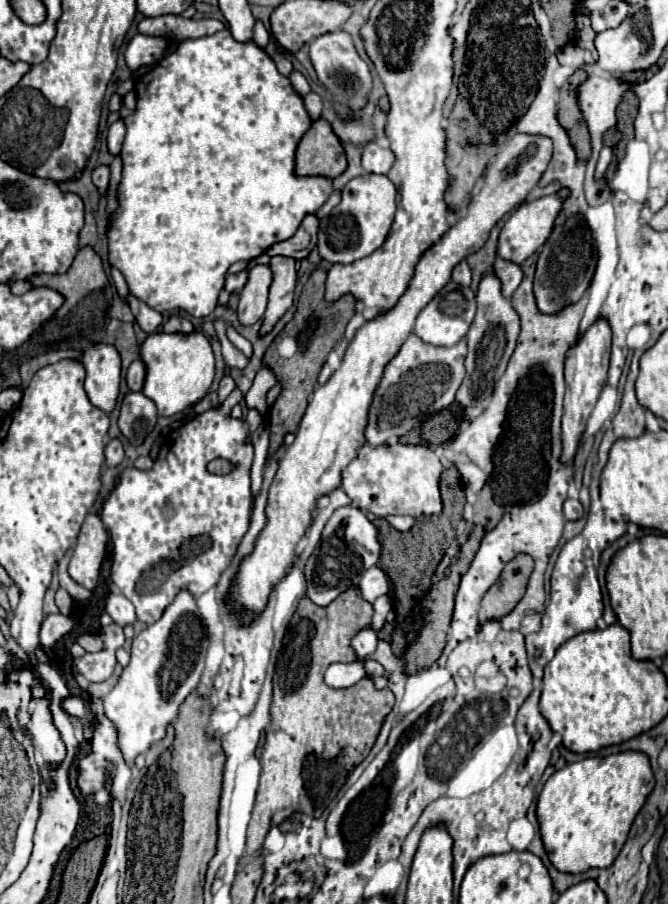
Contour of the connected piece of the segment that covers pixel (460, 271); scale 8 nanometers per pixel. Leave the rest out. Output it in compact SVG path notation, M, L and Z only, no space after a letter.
M459 262L455 268L453 268L453 276L451 276L453 282L461 284L461 286L469 286L471 284L471 270L467 266L467 262Z

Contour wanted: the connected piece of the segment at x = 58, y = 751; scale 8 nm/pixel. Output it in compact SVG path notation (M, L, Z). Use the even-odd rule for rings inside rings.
M39 676L33 678L31 690L33 690L33 700L35 700L35 712L33 712L29 730L39 746L39 760L37 762L39 762L41 776L49 778L47 772L59 768L61 760L65 758L67 748L65 748L65 742L63 742L63 738L51 718L51 710L49 710L51 690L47 688L47 684Z

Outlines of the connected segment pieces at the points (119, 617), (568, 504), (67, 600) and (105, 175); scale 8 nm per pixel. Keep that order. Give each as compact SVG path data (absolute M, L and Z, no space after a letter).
M113 590L109 594L105 610L115 620L115 624L119 624L119 626L133 626L135 620L137 620L133 604L123 594L119 594L117 590Z
M567 498L565 504L563 504L563 512L565 512L567 520L579 520L583 516L583 506L581 506L579 500Z
M57 590L57 594L55 594L55 602L57 602L57 606L59 606L59 610L61 610L63 614L69 614L69 612L71 612L73 598L69 596L67 590Z
M97 166L93 170L93 182L99 188L99 192L103 194L107 190L107 186L109 186L109 166Z

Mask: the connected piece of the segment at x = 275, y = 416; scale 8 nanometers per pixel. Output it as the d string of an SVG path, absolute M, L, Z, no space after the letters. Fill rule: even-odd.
M313 272L313 276L309 278L309 282L305 284L301 298L299 298L299 308L295 318L283 328L283 332L279 334L277 340L291 336L297 342L297 354L289 360L277 356L277 340L269 346L269 350L265 352L265 366L271 368L277 376L277 380L281 382L281 394L277 398L277 402L271 406L269 410L269 428L271 428L271 444L269 444L269 454L277 452L279 446L283 444L283 436L287 432L295 432L305 408L309 404L309 396L317 384L317 376L321 372L321 366L327 360L327 354L333 350L333 346L343 338L345 334L345 326L349 324L351 316L355 314L355 298L351 294L341 296L337 302L325 302L323 298L325 292L325 272Z

